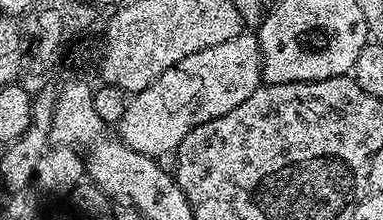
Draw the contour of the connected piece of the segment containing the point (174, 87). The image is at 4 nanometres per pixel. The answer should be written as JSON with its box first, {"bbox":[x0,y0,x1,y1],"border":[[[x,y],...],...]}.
{"bbox":[117,31,263,159],"border":[[[240,31],[233,39],[217,43],[217,47],[193,51],[193,55],[181,59],[176,65],[170,65],[160,77],[149,83],[149,87],[134,94],[117,126],[121,140],[138,153],[159,159],[162,158],[162,153],[174,154],[185,135],[193,131],[193,127],[221,119],[221,115],[229,115],[233,107],[241,107],[241,103],[245,103],[245,99],[249,99],[249,95],[253,95],[253,91],[257,91],[263,81],[263,52],[259,50],[259,39],[254,32],[247,32]]]}

